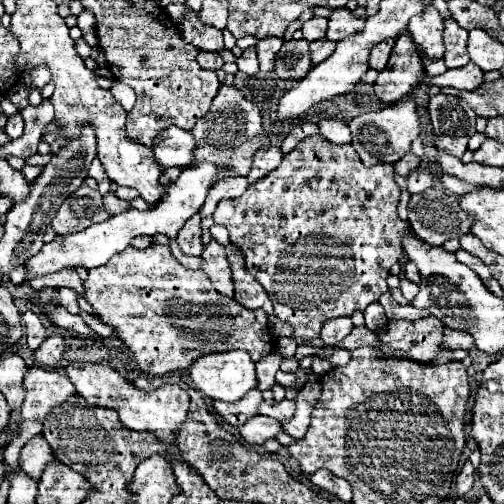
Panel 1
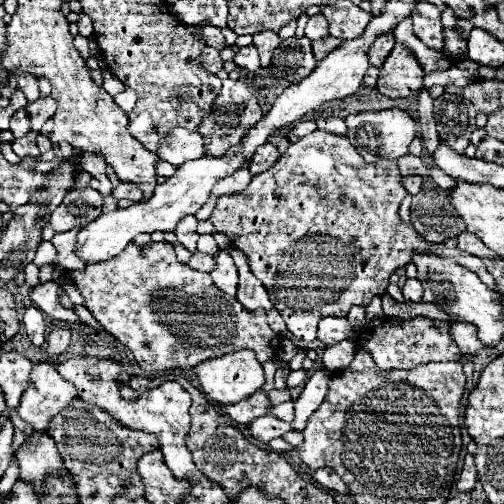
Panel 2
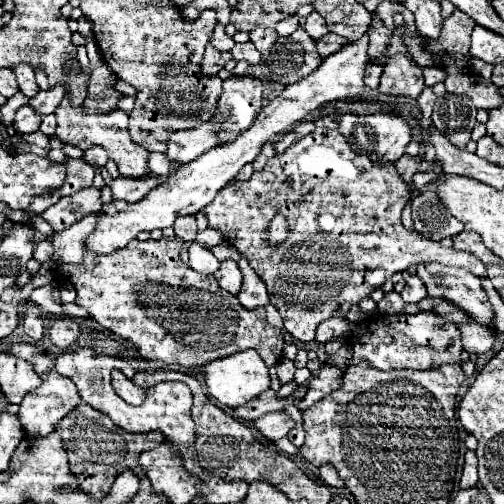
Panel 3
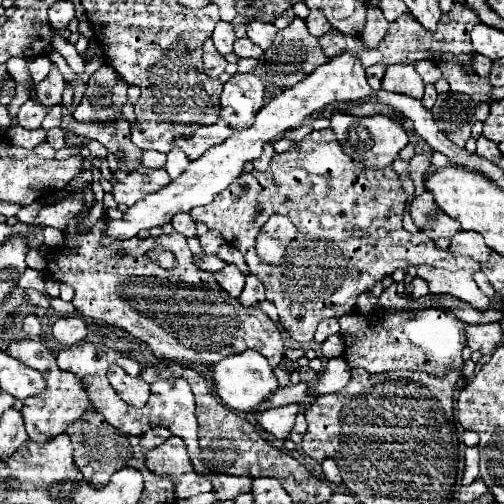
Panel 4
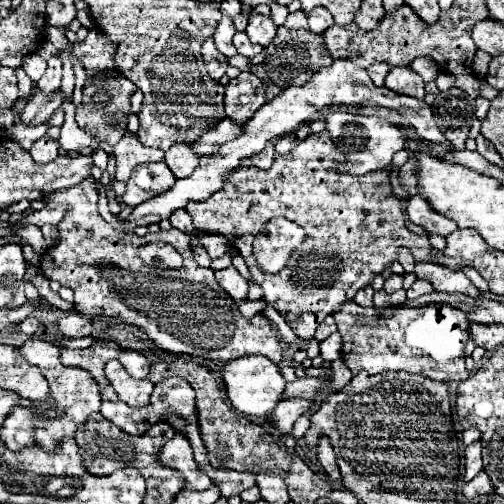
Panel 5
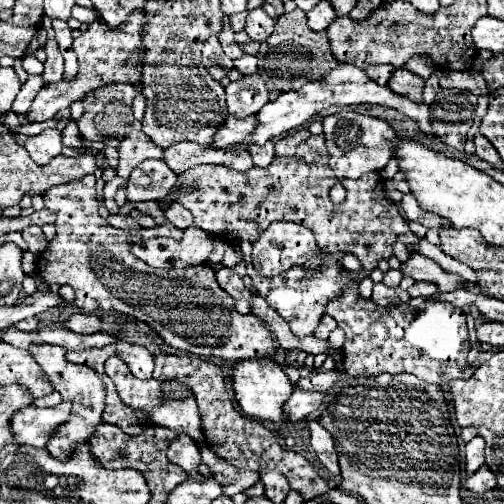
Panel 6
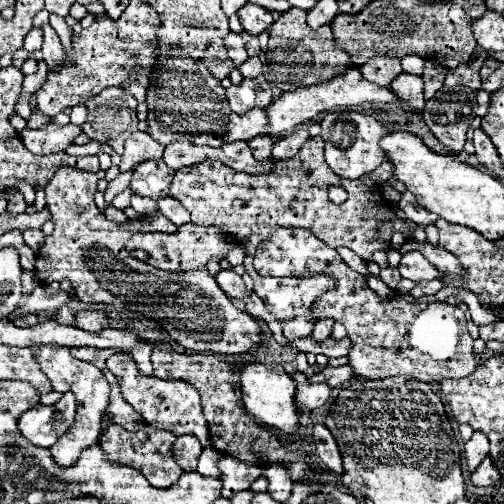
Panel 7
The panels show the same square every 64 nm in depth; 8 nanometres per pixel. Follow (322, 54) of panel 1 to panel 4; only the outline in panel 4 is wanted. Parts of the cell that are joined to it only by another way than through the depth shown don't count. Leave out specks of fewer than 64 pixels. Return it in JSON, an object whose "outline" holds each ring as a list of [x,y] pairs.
{"outline":[[[454,4],[452,10],[440,18],[436,32],[424,30],[410,14],[406,14],[406,16],[400,16],[396,22],[390,24],[386,38],[374,50],[368,50],[358,36],[344,36],[336,30],[330,30],[324,36],[320,36],[318,44],[328,58],[338,56],[342,52],[354,52],[362,60],[364,66],[372,66],[372,64],[386,64],[386,66],[388,64],[414,64],[414,60],[422,60],[422,58],[432,60],[442,70],[442,76],[448,80],[452,92],[468,94],[476,104],[480,104],[480,102],[490,104],[490,102],[494,102],[490,80],[480,78],[472,70],[474,50],[472,50],[472,42],[470,42],[470,30],[478,22],[480,22],[480,18],[476,16],[476,12],[470,12],[462,4]]]}

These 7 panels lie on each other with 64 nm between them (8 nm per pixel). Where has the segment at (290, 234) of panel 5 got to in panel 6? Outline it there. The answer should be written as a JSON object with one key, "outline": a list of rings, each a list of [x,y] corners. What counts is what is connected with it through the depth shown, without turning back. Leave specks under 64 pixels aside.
{"outline":[[[272,222],[252,248],[254,268],[268,274],[282,274],[308,258],[324,258],[324,254],[316,250],[314,234],[292,222]]]}

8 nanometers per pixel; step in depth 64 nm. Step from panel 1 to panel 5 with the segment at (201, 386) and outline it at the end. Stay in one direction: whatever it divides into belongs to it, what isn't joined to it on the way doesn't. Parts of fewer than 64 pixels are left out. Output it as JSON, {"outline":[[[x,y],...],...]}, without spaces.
{"outline":[[[252,354],[252,356],[240,356],[236,360],[230,360],[222,366],[222,382],[226,388],[228,402],[246,416],[270,416],[274,406],[280,402],[280,396],[284,392],[284,378],[276,364],[272,364],[266,356]]]}

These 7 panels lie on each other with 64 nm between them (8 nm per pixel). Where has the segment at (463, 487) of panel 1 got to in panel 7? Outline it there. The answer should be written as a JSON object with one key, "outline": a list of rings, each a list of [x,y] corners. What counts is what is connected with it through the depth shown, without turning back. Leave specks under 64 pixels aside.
{"outline":[[[474,432],[474,436],[466,442],[466,464],[468,470],[476,470],[480,466],[480,462],[488,456],[488,438],[484,436],[484,432]]]}

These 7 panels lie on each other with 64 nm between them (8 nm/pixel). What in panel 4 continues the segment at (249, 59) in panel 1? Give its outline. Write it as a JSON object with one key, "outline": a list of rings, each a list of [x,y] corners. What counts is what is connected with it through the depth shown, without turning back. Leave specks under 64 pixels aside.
{"outline":[[[240,38],[234,42],[234,54],[240,56],[240,58],[254,58],[254,60],[260,60],[262,58],[262,50],[256,48],[256,44],[252,44],[248,38]]]}

